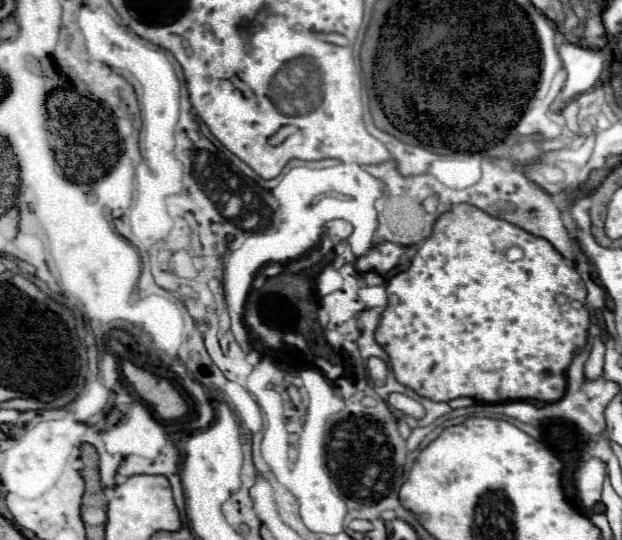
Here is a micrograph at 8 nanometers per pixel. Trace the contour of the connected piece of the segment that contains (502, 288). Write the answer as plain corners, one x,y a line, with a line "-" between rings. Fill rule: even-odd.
459,204
453,210
437,216
435,224
433,224
433,232
431,236
419,246
419,252
415,254
415,258
411,260
409,268
399,272
397,276
393,276
389,280
389,284
385,284
387,288
387,298
389,298
389,306
383,312
379,330
375,332
375,340
379,342
379,346
387,352
391,368
395,378
413,388
419,396
425,396
433,402
449,402
453,398
461,398
461,396
469,396
477,402
489,402
489,404
497,404
497,402
513,402
513,400
539,400
539,402
557,402
559,398
563,398
565,394
565,376
561,376
563,372
567,372
571,358
575,354
577,348
581,348
587,340
587,328
589,328
589,314
585,304
585,284
581,280
581,276
577,274
577,270
565,262
565,258
553,250
553,246
543,240
543,238
535,238
531,234
527,234
525,230
499,220
495,216
485,214
483,210
471,206
471,204
-
511,246
519,246
523,248
523,258
517,262
509,262
505,252

